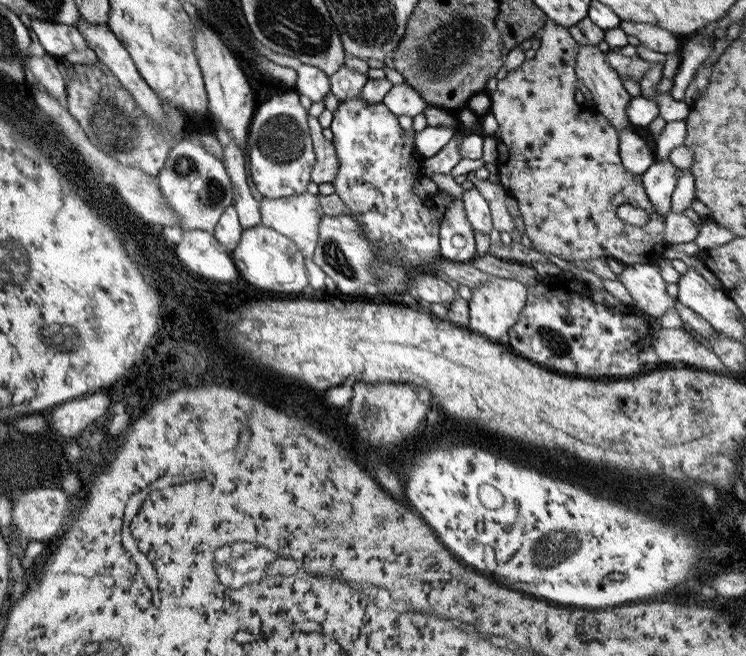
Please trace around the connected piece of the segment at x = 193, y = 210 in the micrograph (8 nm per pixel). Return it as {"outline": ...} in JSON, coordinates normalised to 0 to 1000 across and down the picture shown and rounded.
{"outline":[[[251,206],[229,227],[218,258],[210,265],[210,280],[227,313],[239,325],[241,345],[249,351],[284,355],[295,328],[312,311],[314,285],[299,245],[280,233],[272,220]]]}

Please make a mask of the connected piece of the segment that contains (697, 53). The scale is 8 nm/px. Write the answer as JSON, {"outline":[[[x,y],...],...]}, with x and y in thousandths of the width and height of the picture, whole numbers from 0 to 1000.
{"outline":[[[929,55],[922,64],[912,66],[913,99],[901,119],[903,130],[898,143],[903,152],[914,154],[917,139],[932,116],[932,107],[953,84],[960,59]]]}

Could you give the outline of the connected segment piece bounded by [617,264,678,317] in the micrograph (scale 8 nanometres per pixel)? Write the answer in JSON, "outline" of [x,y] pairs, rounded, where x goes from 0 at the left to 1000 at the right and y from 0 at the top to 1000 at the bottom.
{"outline":[[[879,404],[839,405],[832,418],[827,418],[827,422],[866,482],[882,483],[895,470],[903,470],[903,462],[909,459],[908,453],[899,453],[893,447],[895,430],[887,424]]]}

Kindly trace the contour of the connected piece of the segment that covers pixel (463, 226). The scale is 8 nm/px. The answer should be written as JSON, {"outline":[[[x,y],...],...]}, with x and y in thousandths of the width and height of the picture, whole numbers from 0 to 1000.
{"outline":[[[609,300],[591,332],[588,354],[591,389],[611,399],[633,399],[639,392],[634,349],[623,328],[621,305]]]}

